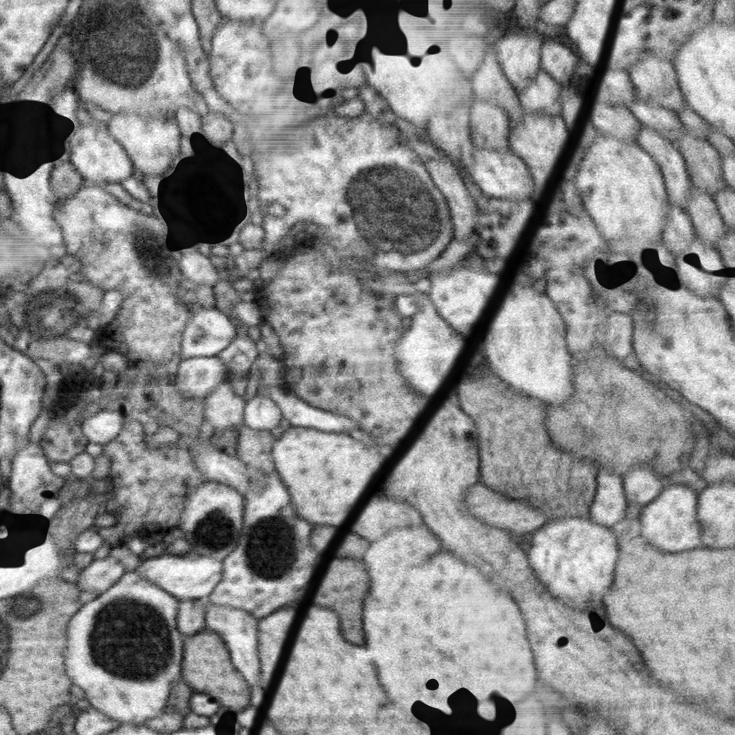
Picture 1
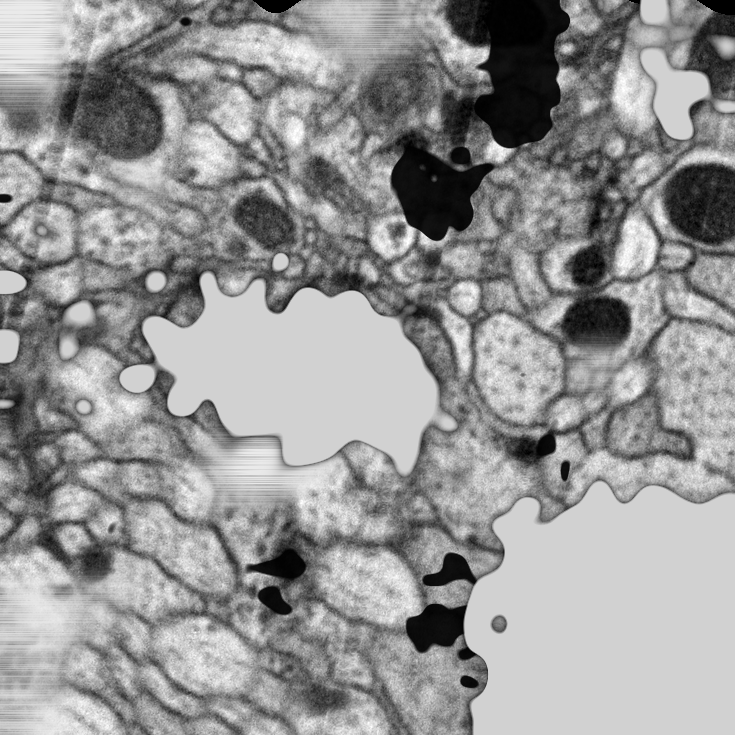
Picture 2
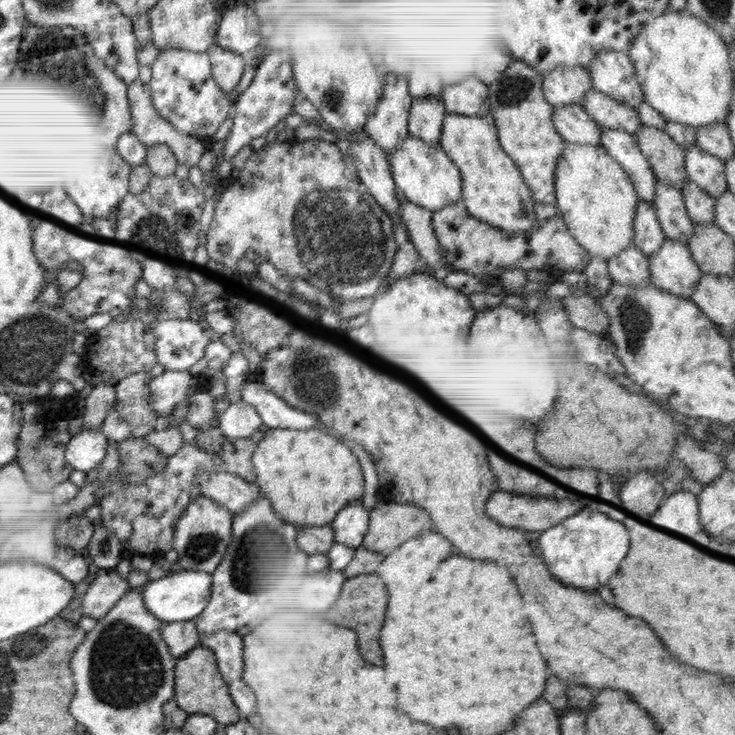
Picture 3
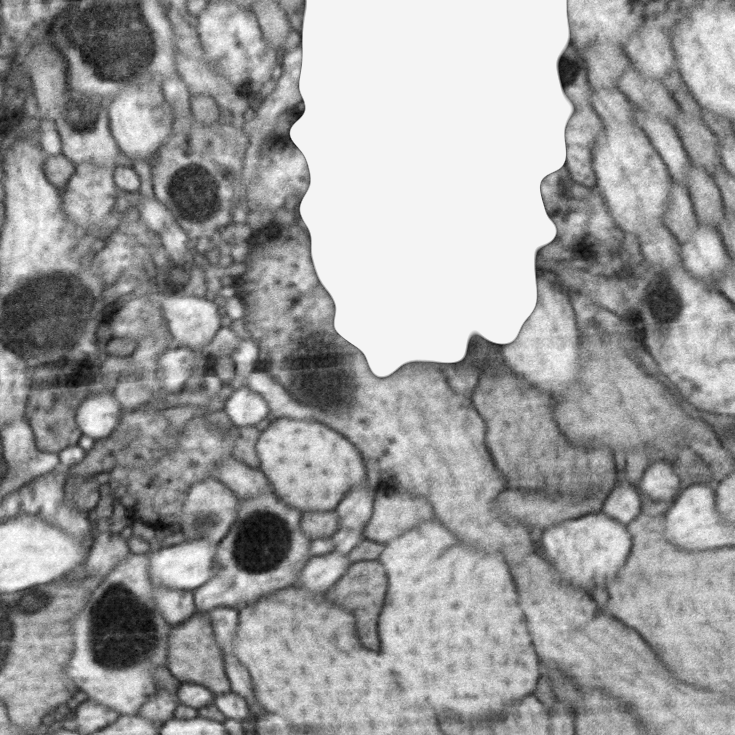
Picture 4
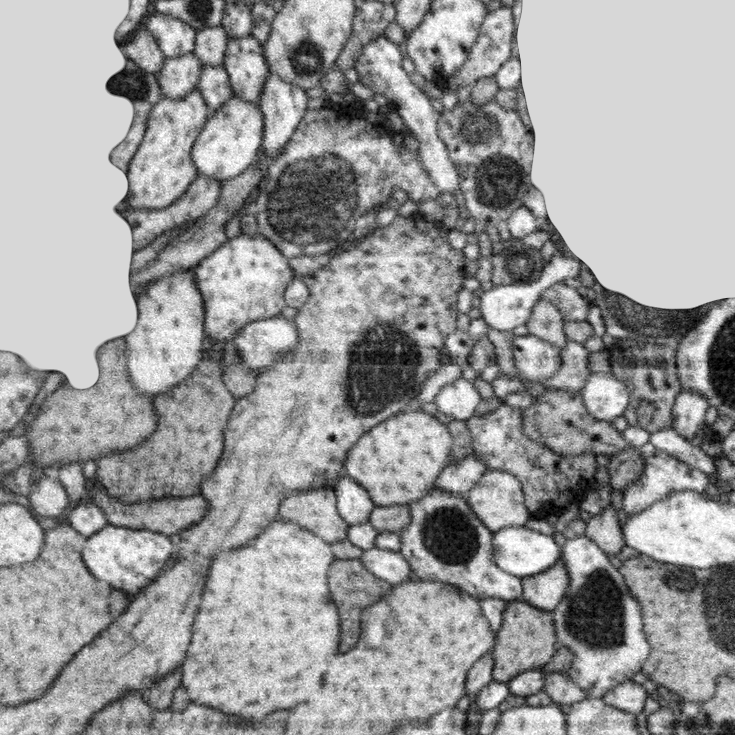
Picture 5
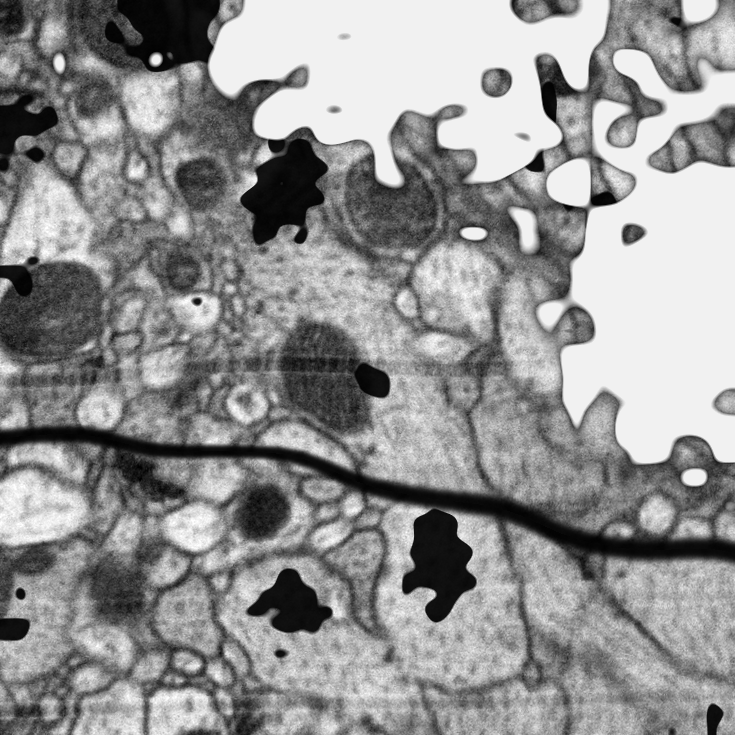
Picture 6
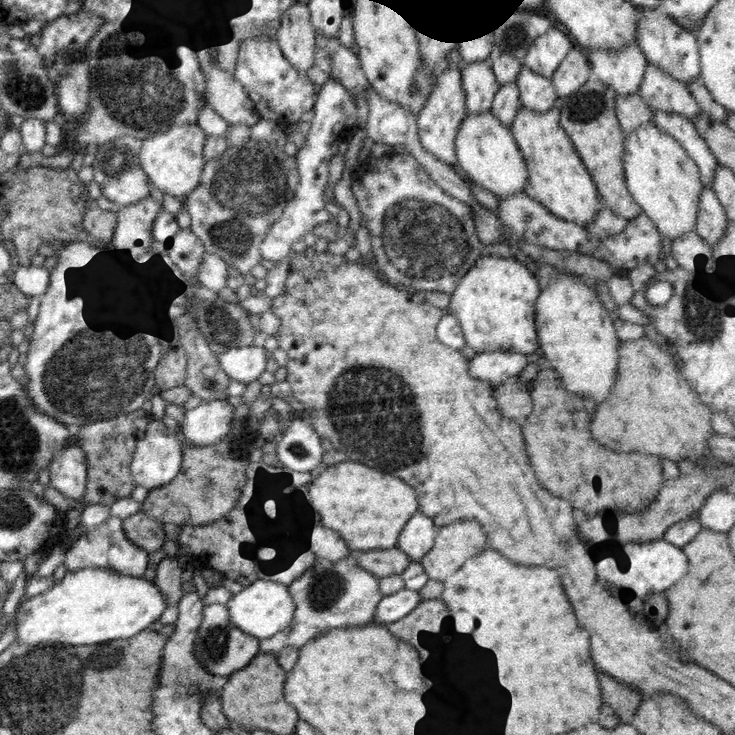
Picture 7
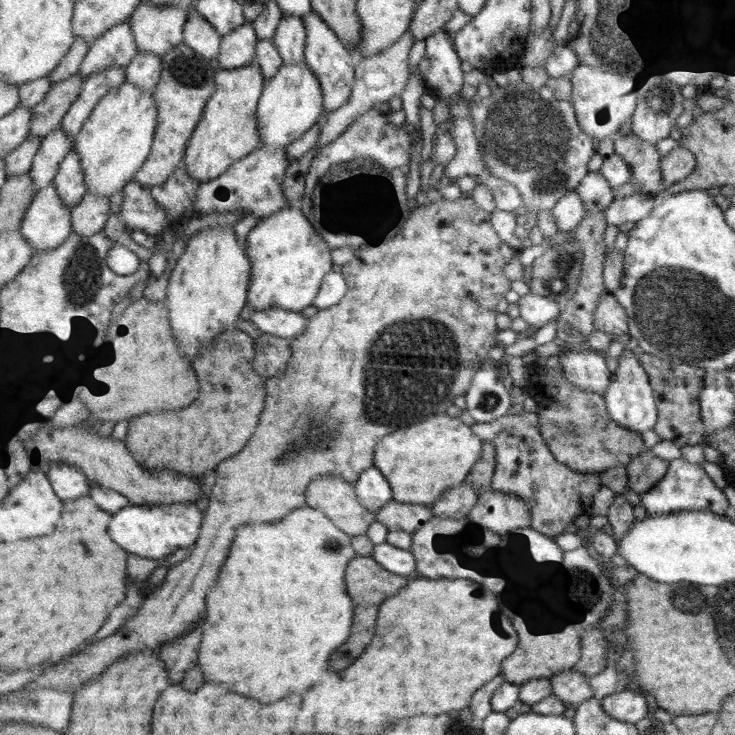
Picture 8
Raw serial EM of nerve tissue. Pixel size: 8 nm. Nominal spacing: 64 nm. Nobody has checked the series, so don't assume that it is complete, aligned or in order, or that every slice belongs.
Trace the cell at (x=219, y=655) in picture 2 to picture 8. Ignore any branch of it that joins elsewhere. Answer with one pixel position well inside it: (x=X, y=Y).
(x=117, y=136)

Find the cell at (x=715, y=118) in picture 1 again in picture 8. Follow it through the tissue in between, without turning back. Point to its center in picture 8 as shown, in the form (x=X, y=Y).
(x=25, y=27)

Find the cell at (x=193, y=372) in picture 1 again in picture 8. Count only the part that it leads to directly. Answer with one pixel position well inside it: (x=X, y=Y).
(x=588, y=373)

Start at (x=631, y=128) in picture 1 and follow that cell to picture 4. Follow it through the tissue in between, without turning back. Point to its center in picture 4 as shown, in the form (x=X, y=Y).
(x=611, y=106)

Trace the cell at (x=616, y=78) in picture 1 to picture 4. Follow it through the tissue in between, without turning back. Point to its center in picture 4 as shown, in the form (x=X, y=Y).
(x=607, y=64)

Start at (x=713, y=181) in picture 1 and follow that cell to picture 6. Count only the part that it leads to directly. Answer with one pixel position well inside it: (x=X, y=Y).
(x=709, y=144)

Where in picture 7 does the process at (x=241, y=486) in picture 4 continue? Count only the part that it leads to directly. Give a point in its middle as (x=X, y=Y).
(x=325, y=543)

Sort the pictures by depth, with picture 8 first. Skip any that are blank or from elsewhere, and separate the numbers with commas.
8, 7, 6, 5, 4, 3, 2, 1

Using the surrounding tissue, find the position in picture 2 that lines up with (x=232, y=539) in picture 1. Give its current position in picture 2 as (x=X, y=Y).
(x=593, y=284)

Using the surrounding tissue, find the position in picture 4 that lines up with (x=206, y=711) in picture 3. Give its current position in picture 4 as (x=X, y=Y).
(x=199, y=682)

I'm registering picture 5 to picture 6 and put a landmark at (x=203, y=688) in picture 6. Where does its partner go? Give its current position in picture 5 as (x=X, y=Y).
(x=509, y=707)

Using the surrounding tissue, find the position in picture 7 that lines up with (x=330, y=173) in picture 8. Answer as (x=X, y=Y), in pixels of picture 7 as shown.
(x=447, y=214)

